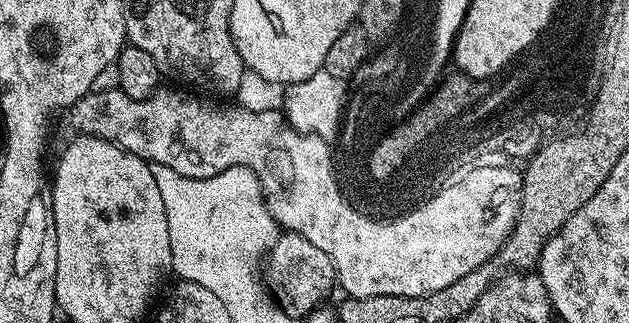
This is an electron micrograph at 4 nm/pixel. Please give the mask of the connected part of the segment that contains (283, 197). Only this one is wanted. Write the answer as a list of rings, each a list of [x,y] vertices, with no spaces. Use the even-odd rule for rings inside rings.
[[[116,86],[105,88],[102,92],[94,90],[83,98],[79,98],[79,102],[75,102],[68,108],[69,124],[74,128],[72,130],[74,133],[82,136],[98,136],[107,142],[119,145],[120,148],[135,154],[141,160],[149,161],[150,165],[162,164],[165,168],[175,170],[175,174],[187,178],[211,178],[212,175],[217,175],[221,171],[227,170],[228,167],[246,167],[253,171],[258,176],[259,186],[265,196],[265,205],[269,208],[272,216],[277,219],[278,225],[285,232],[294,232],[307,238],[307,242],[319,246],[319,250],[323,250],[323,254],[327,254],[327,258],[331,258],[336,283],[339,285],[340,291],[341,288],[345,291],[346,297],[430,296],[432,292],[443,290],[443,286],[451,286],[451,282],[459,282],[459,278],[463,278],[467,274],[471,274],[471,270],[483,266],[483,262],[487,262],[503,247],[505,240],[509,237],[509,231],[512,230],[513,224],[517,221],[519,206],[521,205],[521,185],[516,180],[517,176],[513,176],[513,172],[493,172],[493,168],[485,167],[485,172],[469,172],[469,176],[465,176],[465,180],[461,180],[461,184],[453,184],[453,188],[449,188],[449,192],[445,192],[445,196],[437,196],[437,200],[433,200],[433,204],[429,204],[429,208],[421,208],[421,212],[417,212],[417,216],[409,216],[409,220],[401,220],[401,224],[389,224],[389,228],[385,228],[385,224],[369,224],[369,220],[361,220],[361,216],[353,216],[353,212],[349,212],[349,208],[345,208],[345,204],[341,204],[341,196],[336,196],[335,190],[332,189],[331,178],[327,178],[326,143],[322,142],[319,137],[302,140],[300,132],[291,127],[289,121],[280,111],[252,112],[240,106],[220,108],[217,105],[220,103],[210,102],[208,99],[198,98],[193,94],[186,94],[184,91],[174,90],[172,87],[169,87],[170,89],[165,87],[169,86],[158,87],[157,91],[150,94],[145,100],[127,98],[127,94],[123,94],[121,89]]]

